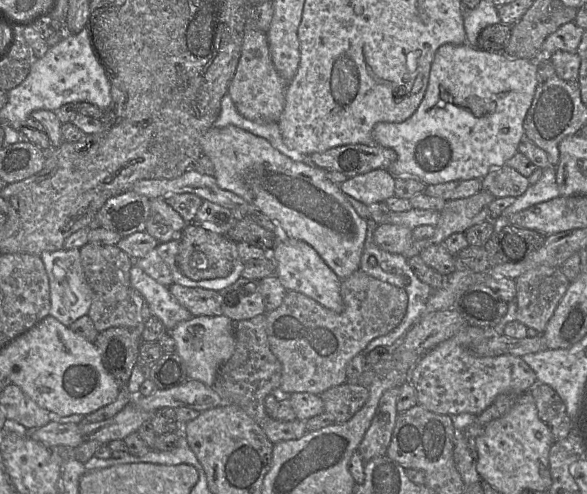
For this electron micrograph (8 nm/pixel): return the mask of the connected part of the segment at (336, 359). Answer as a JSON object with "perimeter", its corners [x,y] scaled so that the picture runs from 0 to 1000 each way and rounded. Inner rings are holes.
{"perimeter":[[[613,545],[581,567],[579,593],[586,611],[583,634],[571,634],[504,589],[489,589],[480,615],[451,634],[460,706],[480,739],[477,800],[513,794],[545,800],[589,775],[589,741],[598,727],[635,686],[675,664],[693,630],[695,599],[687,583],[647,569]]]}

